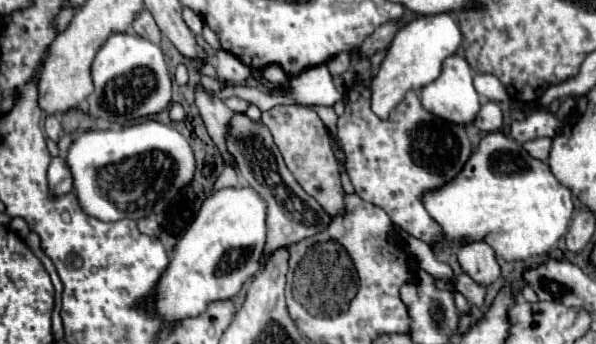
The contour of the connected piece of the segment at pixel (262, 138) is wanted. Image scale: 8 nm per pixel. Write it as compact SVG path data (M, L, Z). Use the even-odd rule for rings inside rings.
M234 112L226 130L226 148L232 154L242 180L254 186L254 190L258 190L258 194L262 194L262 198L266 198L268 202L266 254L272 254L282 246L286 248L328 228L332 216L328 216L322 210L322 206L312 196L308 196L302 190L302 186L294 180L292 172L284 164L278 146L272 140L270 130L260 120L250 120L244 112Z

